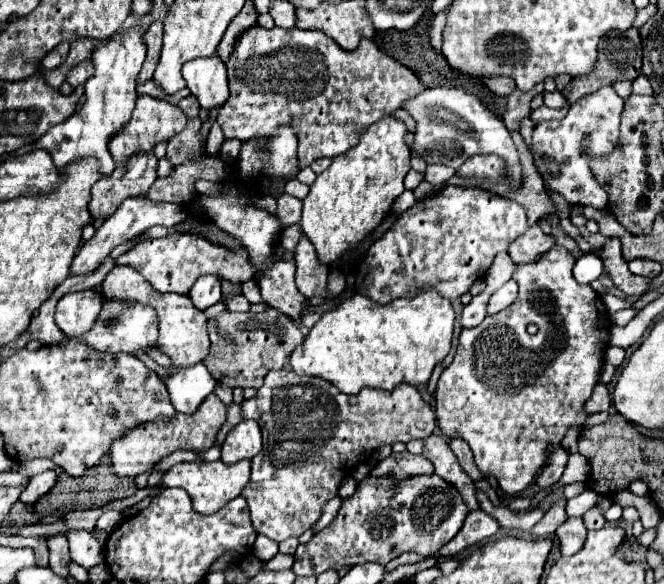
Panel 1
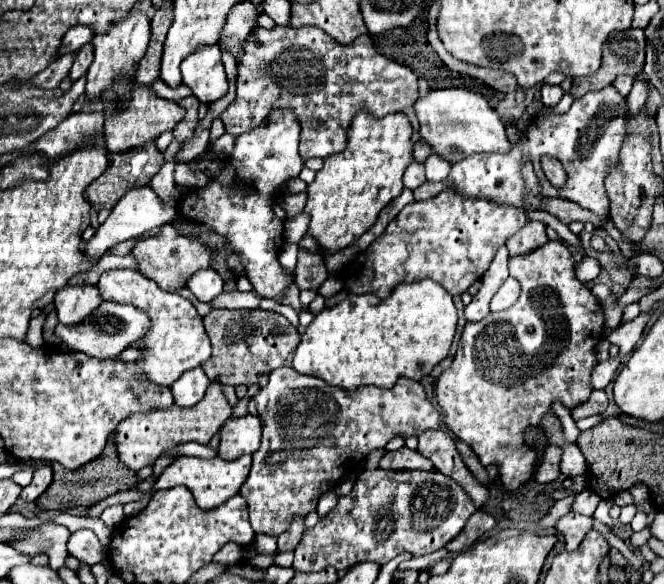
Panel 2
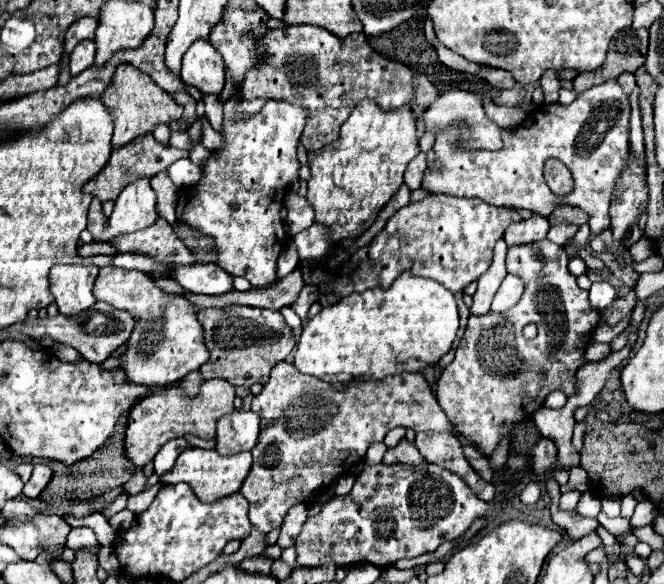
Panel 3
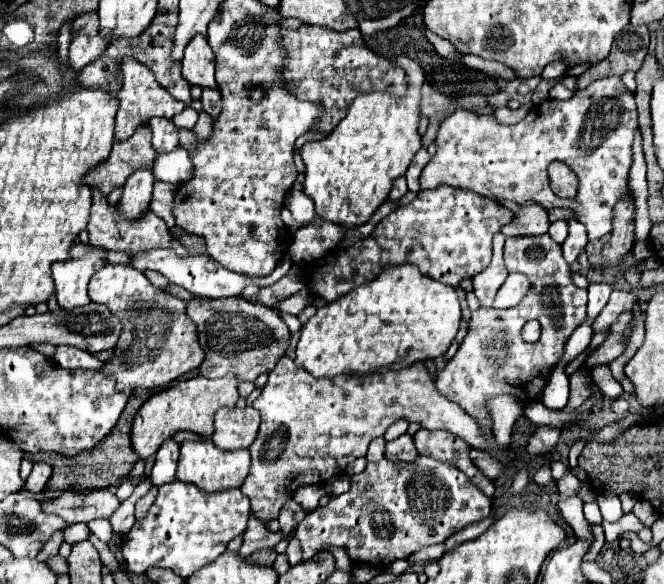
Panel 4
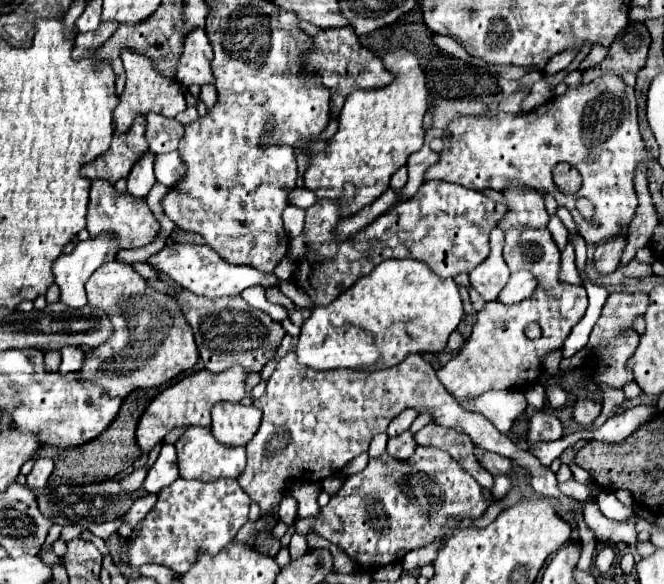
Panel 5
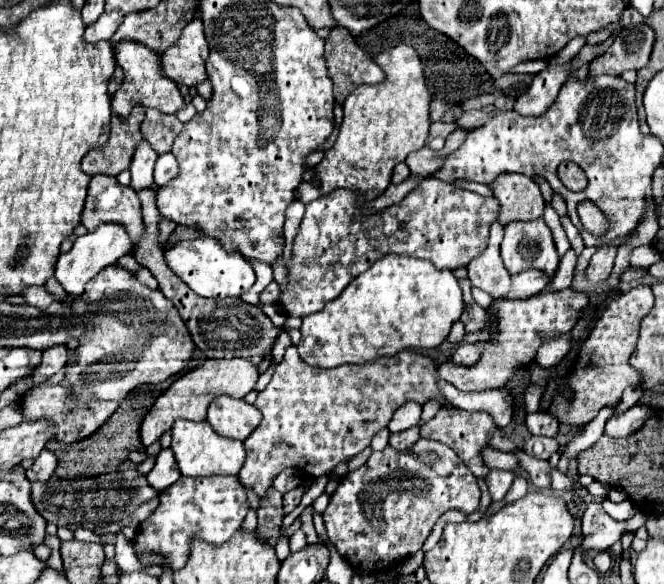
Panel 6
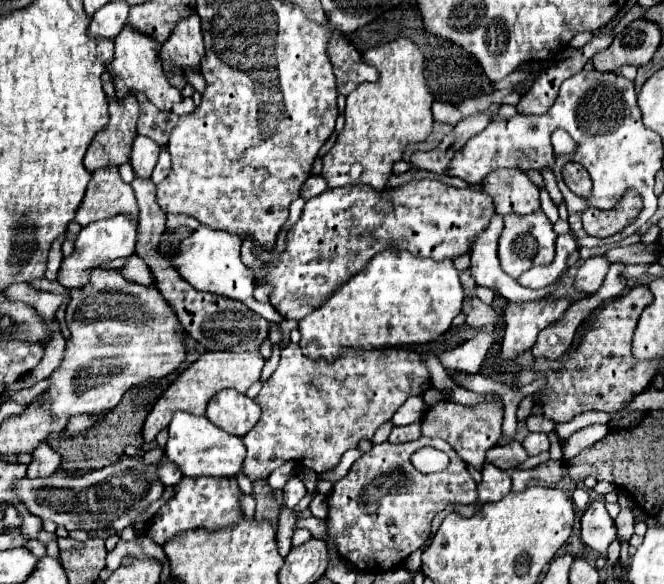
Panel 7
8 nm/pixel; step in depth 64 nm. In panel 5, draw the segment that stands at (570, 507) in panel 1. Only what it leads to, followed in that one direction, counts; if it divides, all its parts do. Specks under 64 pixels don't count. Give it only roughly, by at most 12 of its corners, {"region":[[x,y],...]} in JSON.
{"region":[[596,502],[584,506],[584,522],[596,542],[636,546],[636,522],[606,518]]}

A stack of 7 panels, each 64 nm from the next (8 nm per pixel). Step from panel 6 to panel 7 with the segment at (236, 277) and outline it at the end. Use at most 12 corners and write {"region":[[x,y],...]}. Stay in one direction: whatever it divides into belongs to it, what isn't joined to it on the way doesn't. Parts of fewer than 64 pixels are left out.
{"region":[[200,226],[176,268],[196,290],[256,302],[240,236]]}

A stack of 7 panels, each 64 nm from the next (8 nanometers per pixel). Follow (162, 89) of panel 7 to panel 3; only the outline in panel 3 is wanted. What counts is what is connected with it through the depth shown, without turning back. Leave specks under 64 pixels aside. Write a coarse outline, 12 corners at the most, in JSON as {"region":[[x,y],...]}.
{"region":[[124,62],[102,94],[112,146],[182,116],[150,76]]}

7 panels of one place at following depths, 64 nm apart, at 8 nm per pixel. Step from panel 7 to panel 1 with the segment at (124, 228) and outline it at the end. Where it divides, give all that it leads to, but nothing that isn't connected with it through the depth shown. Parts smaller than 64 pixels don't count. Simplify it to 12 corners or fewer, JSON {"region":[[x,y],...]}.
{"region":[[94,290],[64,294],[56,326],[66,336],[92,328],[102,298]]}

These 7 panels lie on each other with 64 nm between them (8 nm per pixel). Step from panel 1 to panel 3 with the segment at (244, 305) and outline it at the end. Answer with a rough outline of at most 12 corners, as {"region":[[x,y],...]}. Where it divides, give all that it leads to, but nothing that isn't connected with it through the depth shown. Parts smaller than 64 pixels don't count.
{"region":[[302,270],[268,288],[224,296],[184,292],[194,306],[246,304],[280,310],[304,288]]}

